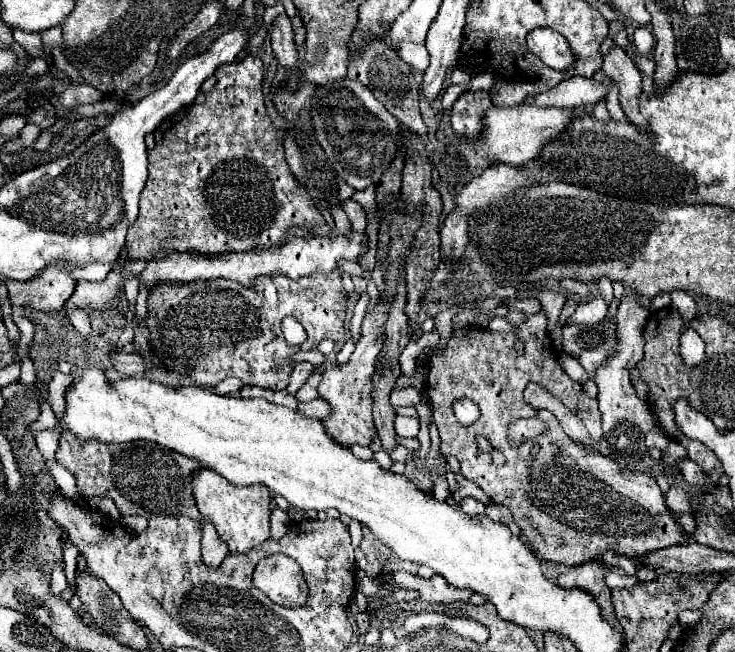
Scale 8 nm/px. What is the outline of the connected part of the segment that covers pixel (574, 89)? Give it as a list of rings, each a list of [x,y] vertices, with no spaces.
[[[573,76],[563,80],[559,86],[545,90],[541,94],[529,96],[527,102],[539,104],[539,106],[559,106],[559,108],[579,108],[585,104],[597,104],[601,98],[605,98],[611,90],[611,84],[603,84],[595,78],[585,76]]]

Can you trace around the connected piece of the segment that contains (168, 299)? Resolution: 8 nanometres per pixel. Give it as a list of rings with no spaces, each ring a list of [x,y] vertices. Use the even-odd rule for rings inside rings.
[[[341,272],[305,276],[305,280],[299,282],[285,276],[261,276],[253,282],[253,288],[241,288],[241,284],[233,284],[233,280],[209,280],[209,284],[173,284],[173,288],[157,288],[147,302],[147,326],[151,330],[151,346],[155,354],[169,370],[185,374],[207,388],[217,386],[217,382],[225,380],[227,376],[237,376],[249,386],[283,390],[287,388],[291,374],[285,356],[295,354],[297,350],[311,350],[323,340],[341,340],[345,334],[345,292]],[[285,316],[293,316],[307,330],[307,340],[301,346],[287,348],[281,332],[281,320]]]

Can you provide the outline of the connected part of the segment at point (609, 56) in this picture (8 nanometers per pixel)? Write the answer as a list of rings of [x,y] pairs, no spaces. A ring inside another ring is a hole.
[[[615,44],[603,54],[601,72],[619,86],[619,102],[627,120],[641,132],[649,132],[649,122],[643,118],[637,102],[641,94],[641,72],[635,62]]]

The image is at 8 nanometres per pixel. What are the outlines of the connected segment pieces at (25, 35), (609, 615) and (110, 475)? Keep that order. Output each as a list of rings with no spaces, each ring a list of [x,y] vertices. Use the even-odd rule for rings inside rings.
[[[13,30],[13,38],[25,48],[25,52],[31,56],[31,58],[41,58],[45,56],[49,66],[53,66],[51,62],[51,56],[47,56],[43,52],[43,42],[41,42],[41,36],[37,32],[21,32],[21,30]]]
[[[585,560],[579,566],[567,568],[567,572],[561,574],[561,586],[563,588],[585,588],[587,592],[593,592],[597,596],[597,602],[601,604],[601,612],[605,612],[605,618],[615,628],[621,628],[613,612],[611,590],[605,584],[605,572],[597,560]]]
[[[63,430],[55,460],[75,474],[77,490],[81,496],[111,498],[123,516],[141,514],[145,518],[151,518],[185,514],[199,522],[203,518],[195,506],[191,492],[191,474],[201,464],[177,452],[163,450],[157,444],[105,444],[97,440],[77,440],[71,432]],[[143,476],[149,478],[145,478],[143,482]]]

